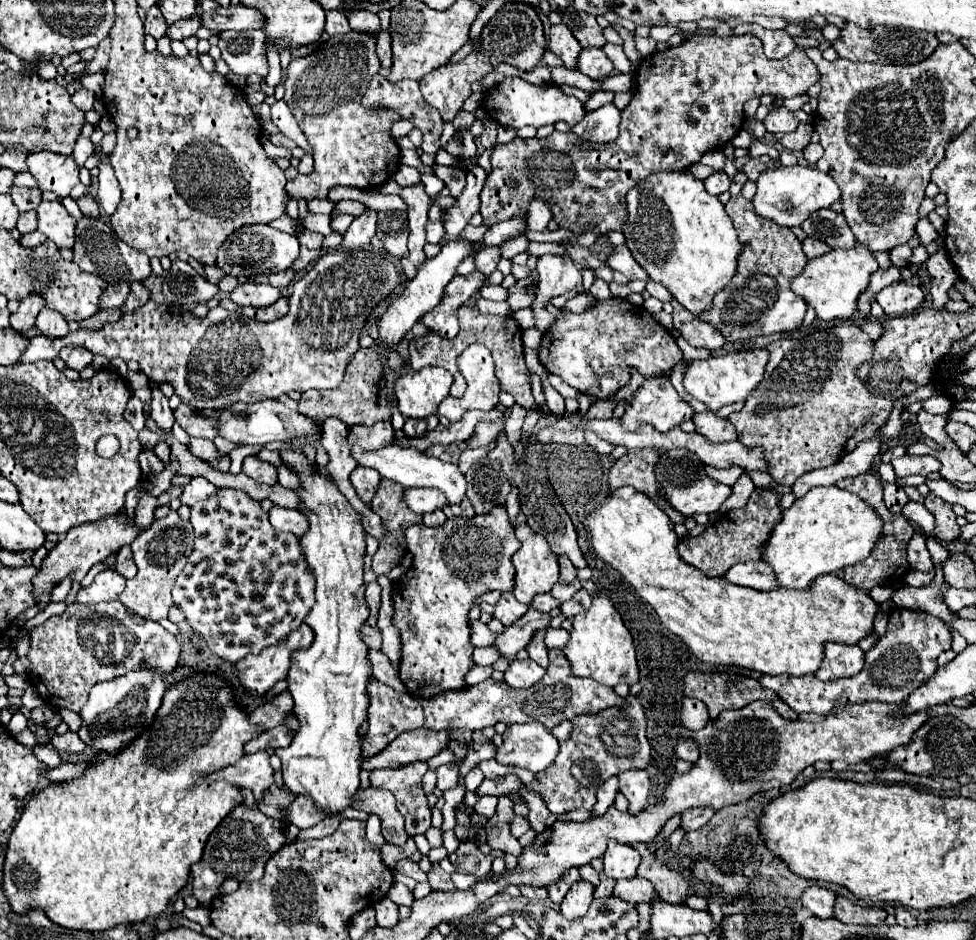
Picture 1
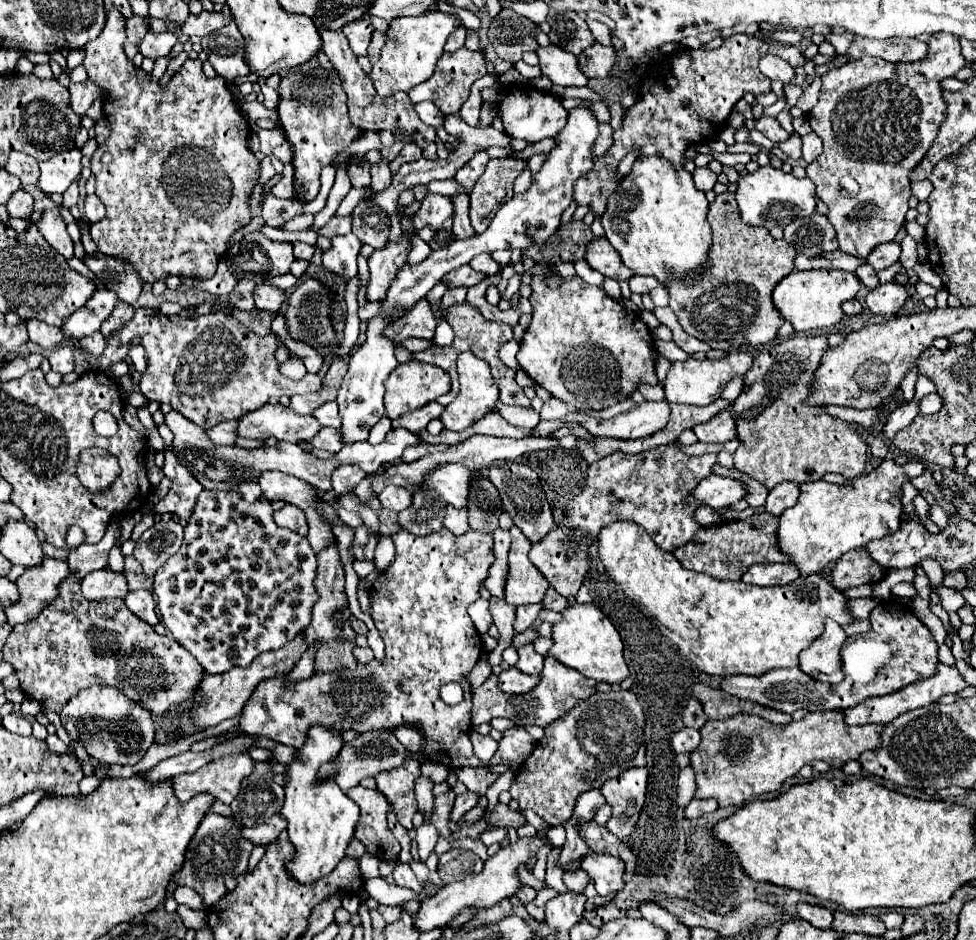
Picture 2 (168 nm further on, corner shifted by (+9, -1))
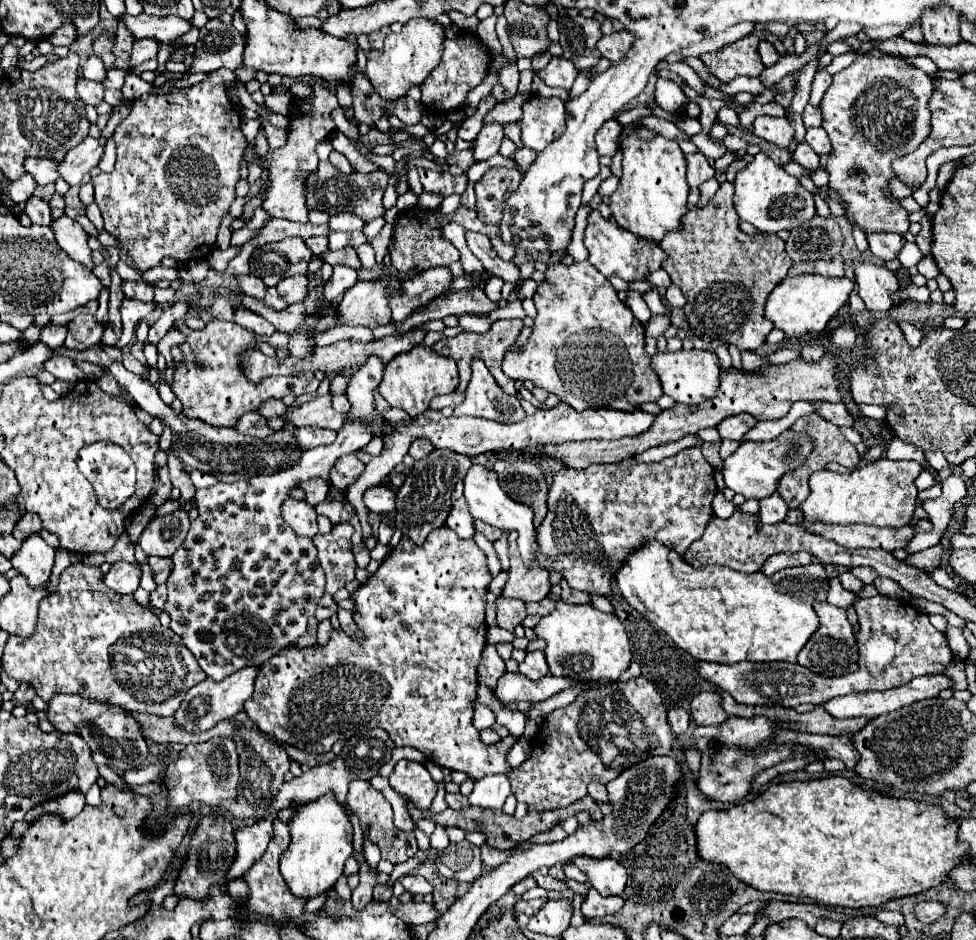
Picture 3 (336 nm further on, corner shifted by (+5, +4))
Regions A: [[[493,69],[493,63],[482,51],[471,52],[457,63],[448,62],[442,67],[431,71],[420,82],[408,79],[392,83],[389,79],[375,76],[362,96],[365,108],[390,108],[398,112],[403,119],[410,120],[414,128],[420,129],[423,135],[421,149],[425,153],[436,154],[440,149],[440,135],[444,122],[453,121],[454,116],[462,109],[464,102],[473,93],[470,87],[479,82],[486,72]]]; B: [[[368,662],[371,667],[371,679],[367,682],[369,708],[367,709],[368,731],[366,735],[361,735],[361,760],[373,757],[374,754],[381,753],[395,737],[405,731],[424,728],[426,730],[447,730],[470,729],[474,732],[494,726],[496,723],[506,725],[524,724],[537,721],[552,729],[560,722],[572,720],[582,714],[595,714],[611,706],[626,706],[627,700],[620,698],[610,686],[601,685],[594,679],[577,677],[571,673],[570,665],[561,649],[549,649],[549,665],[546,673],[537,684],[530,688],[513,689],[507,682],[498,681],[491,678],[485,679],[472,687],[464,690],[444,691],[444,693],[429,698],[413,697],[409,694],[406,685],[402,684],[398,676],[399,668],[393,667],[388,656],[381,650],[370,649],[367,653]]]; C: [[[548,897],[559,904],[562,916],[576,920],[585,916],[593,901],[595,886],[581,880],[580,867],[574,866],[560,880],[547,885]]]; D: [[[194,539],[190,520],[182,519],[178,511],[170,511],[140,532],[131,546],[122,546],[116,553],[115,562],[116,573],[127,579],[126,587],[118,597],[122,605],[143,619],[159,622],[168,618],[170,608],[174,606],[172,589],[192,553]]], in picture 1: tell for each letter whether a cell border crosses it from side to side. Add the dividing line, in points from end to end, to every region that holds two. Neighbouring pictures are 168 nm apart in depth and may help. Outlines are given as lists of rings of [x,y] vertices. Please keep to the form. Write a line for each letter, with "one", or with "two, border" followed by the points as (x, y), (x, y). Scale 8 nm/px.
A: two, border (419, 82), (418, 86), (422, 97), (438, 111), (445, 121)
B: two, border (371, 678), (373, 677), (383, 682), (398, 692), (408, 693)
C: two, border (580, 880), (574, 882), (569, 887), (563, 899), (558, 903)
D: two, border (131, 546), (130, 550), (136, 572), (133, 577), (127, 580)

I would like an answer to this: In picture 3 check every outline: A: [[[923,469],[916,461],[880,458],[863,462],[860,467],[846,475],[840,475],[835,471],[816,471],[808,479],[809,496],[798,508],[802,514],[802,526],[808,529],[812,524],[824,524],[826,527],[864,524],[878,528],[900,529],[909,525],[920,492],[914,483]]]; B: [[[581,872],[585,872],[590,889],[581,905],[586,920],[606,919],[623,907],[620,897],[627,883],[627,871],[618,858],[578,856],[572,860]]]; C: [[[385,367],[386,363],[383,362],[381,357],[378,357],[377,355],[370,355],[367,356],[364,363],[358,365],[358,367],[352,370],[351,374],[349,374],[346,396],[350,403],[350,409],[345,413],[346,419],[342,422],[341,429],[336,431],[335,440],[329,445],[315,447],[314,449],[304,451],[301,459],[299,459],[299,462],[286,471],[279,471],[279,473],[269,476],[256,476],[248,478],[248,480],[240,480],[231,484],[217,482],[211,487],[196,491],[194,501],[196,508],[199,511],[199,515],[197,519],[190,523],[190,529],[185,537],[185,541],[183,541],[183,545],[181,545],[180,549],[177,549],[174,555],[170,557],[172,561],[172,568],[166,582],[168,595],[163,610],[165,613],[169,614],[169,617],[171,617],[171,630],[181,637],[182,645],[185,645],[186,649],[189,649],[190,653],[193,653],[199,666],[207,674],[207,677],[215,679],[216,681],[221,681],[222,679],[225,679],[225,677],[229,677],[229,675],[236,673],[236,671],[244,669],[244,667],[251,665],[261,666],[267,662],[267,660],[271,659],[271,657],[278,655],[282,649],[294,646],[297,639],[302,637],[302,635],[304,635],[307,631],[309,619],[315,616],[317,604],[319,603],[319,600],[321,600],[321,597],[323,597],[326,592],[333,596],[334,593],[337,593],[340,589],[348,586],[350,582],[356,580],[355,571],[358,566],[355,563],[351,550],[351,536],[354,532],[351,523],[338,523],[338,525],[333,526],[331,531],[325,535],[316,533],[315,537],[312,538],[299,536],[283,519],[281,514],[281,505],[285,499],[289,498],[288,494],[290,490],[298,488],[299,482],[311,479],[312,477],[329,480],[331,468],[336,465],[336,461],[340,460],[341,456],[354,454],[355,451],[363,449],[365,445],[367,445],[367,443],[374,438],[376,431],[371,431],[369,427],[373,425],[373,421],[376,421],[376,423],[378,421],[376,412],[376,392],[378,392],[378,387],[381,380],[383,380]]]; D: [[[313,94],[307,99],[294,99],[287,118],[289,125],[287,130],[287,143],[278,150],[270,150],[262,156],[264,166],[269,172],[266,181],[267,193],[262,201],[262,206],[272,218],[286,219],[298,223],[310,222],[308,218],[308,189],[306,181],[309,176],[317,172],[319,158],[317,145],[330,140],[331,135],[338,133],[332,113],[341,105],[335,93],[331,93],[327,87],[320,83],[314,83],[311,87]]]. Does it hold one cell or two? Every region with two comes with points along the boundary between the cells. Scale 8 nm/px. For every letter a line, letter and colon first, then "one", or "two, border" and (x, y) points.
A: one
B: two, border (590, 887), (592, 886), (602, 895), (619, 896)
C: two, border (312, 538), (317, 552), (317, 559), (324, 573), (326, 591)
D: one

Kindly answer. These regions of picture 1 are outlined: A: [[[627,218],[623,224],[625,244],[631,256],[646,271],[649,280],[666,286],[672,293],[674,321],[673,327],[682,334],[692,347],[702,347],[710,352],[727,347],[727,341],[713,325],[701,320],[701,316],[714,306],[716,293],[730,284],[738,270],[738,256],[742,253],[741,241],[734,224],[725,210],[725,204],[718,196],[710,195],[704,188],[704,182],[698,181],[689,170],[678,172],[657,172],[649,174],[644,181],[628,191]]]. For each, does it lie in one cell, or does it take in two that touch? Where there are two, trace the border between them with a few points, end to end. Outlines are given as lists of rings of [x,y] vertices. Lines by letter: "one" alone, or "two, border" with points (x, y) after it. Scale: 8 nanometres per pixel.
A: two, border (673, 298), (692, 314), (700, 318)

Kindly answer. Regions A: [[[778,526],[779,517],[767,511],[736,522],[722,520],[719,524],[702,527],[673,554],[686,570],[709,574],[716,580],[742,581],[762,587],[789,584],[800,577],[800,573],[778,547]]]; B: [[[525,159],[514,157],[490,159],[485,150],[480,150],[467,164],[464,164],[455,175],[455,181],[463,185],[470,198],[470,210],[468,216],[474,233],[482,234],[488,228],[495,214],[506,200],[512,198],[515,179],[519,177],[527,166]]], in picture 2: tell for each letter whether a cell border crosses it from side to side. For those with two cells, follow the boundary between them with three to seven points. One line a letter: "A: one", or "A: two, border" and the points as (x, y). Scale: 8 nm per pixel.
A: two, border (789, 563), (754, 563), (743, 574), (742, 580)
B: two, border (490, 159), (480, 175), (469, 191)

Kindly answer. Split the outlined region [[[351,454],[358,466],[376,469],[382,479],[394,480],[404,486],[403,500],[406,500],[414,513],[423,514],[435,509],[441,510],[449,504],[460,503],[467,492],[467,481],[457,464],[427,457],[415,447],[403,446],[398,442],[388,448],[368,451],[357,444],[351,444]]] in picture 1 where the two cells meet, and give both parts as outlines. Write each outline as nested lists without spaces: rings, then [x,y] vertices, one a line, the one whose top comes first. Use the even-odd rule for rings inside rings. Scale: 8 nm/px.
[[[393,443],[388,448],[380,450],[364,450],[357,444],[351,444],[352,458],[358,466],[376,469],[382,479],[394,480],[405,488],[436,488],[442,492],[449,504],[460,503],[467,492],[467,481],[460,472],[457,464],[447,463],[427,457],[415,447],[403,446],[402,443]]]
[[[405,488],[403,500],[406,500],[406,504],[414,513],[419,514],[435,511],[435,509],[441,510],[449,505],[449,501],[436,488]]]

